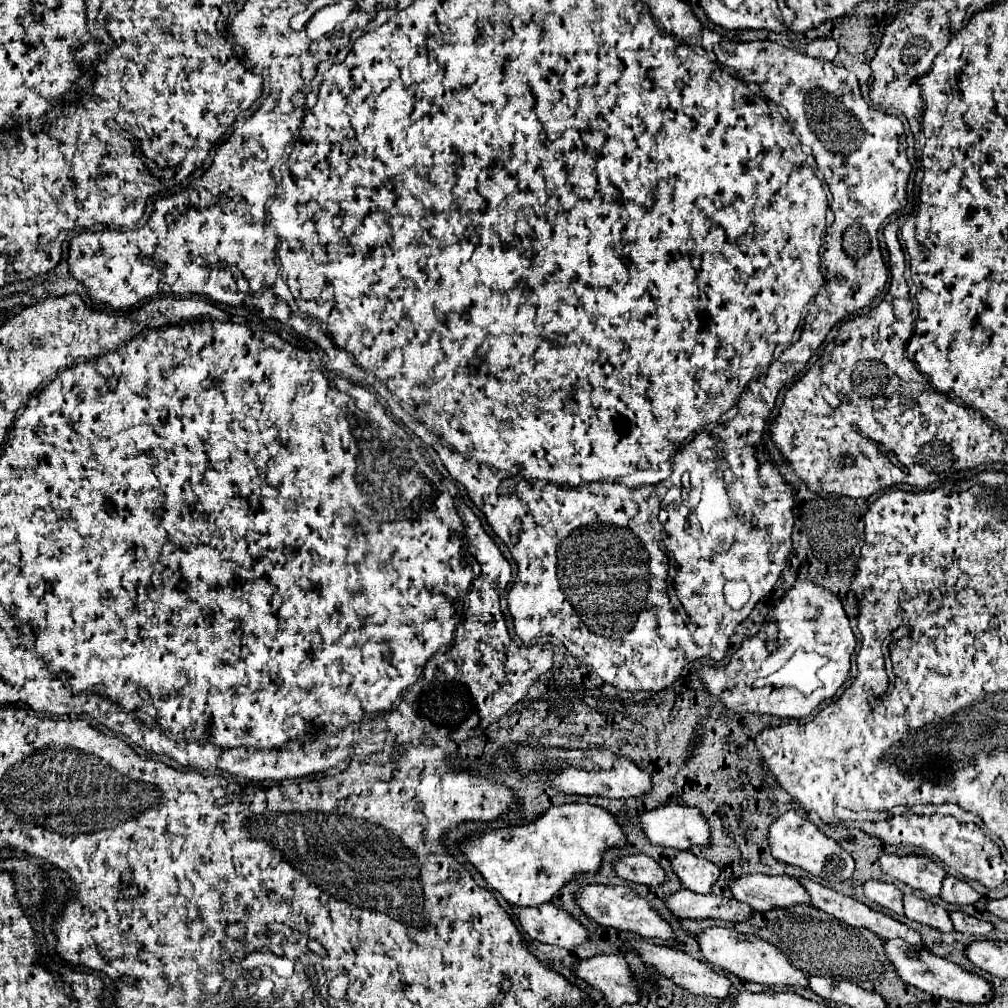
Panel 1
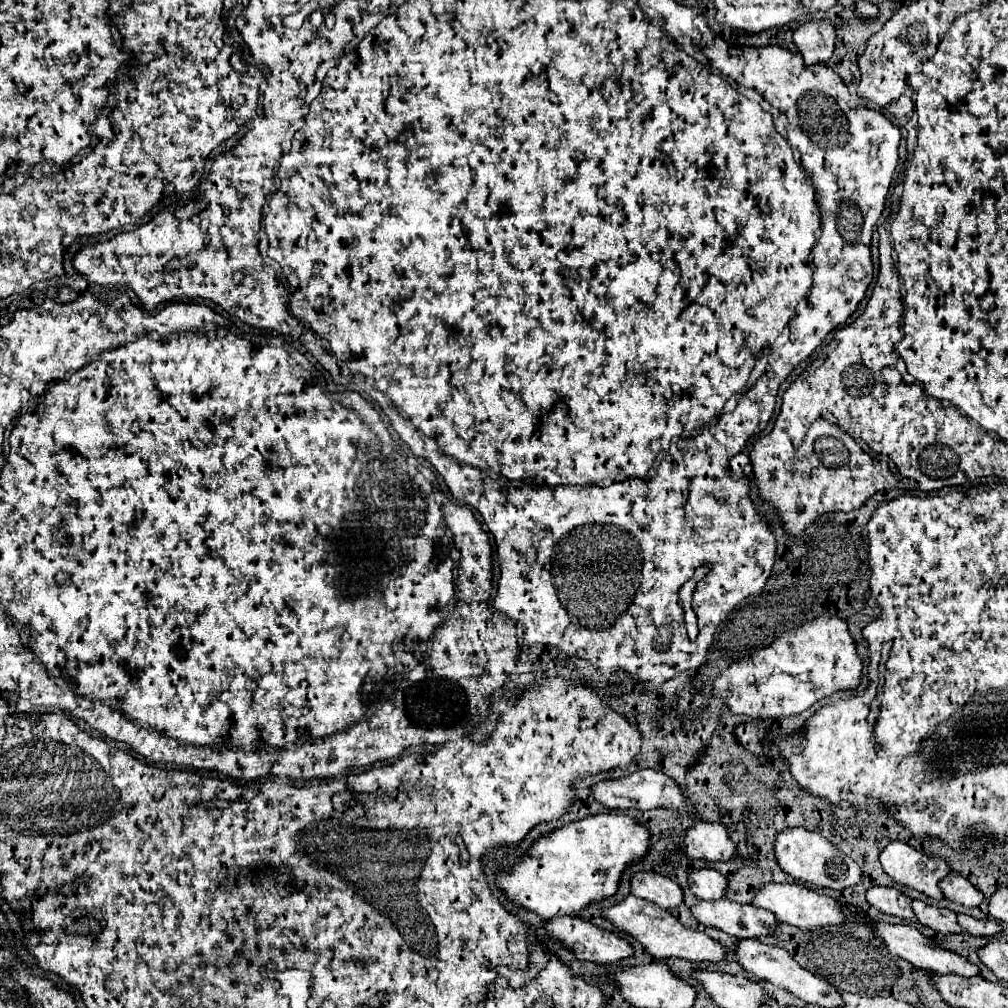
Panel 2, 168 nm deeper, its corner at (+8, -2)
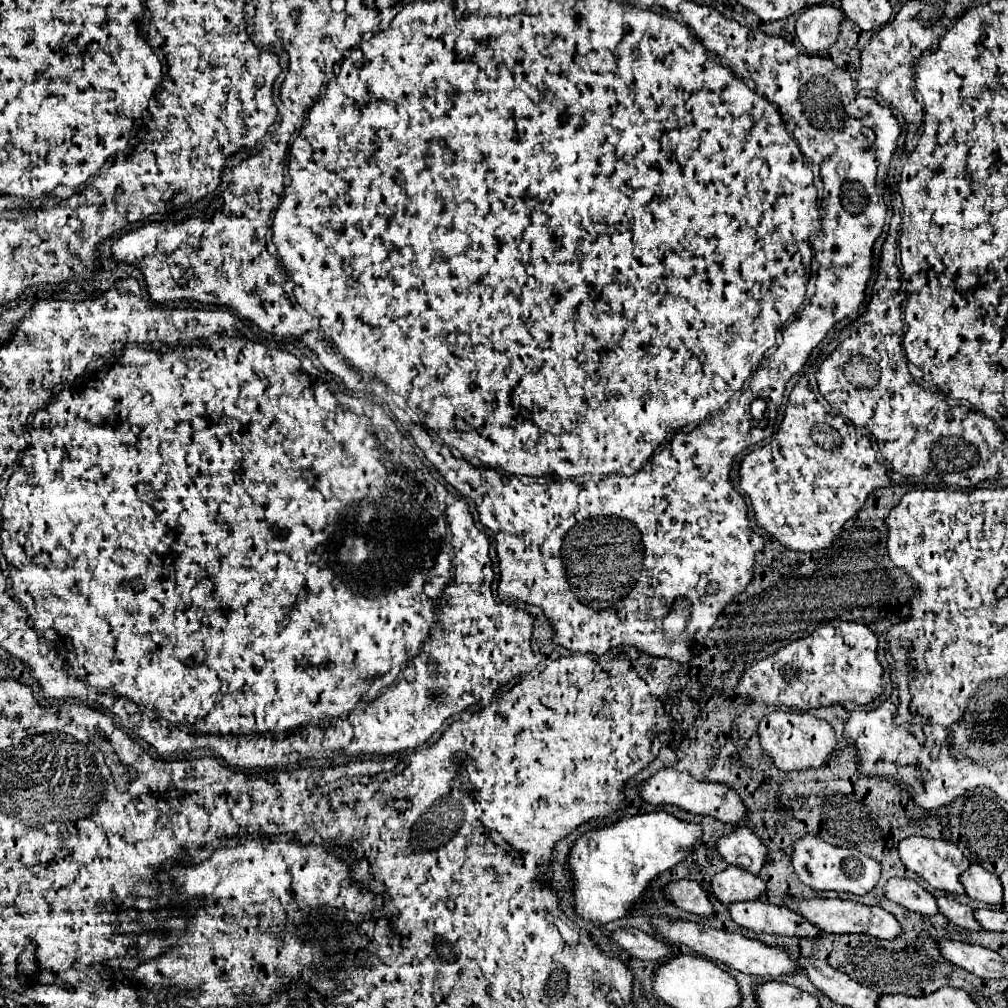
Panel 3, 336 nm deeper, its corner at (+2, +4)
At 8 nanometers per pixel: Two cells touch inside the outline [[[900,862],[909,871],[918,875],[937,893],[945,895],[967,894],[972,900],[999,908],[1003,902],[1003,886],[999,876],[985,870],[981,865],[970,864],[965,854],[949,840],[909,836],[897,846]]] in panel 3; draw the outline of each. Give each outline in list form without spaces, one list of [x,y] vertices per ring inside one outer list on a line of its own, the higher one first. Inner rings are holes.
[[[909,836],[898,843],[897,849],[900,862],[906,869],[918,875],[925,883],[929,883],[935,892],[951,896],[965,894],[960,876],[970,866],[970,862],[957,845],[953,845],[949,840]]]
[[[970,864],[960,876],[965,894],[972,900],[999,908],[1003,902],[1003,886],[999,876],[985,870],[981,865]]]

